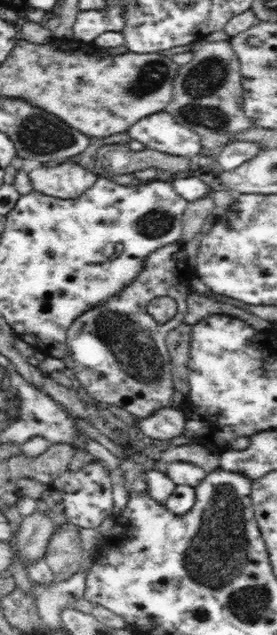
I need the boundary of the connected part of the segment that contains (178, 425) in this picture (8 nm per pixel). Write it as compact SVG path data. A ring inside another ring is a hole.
M162 408L137 419L137 428L152 439L170 440L183 435L186 418L184 408Z

